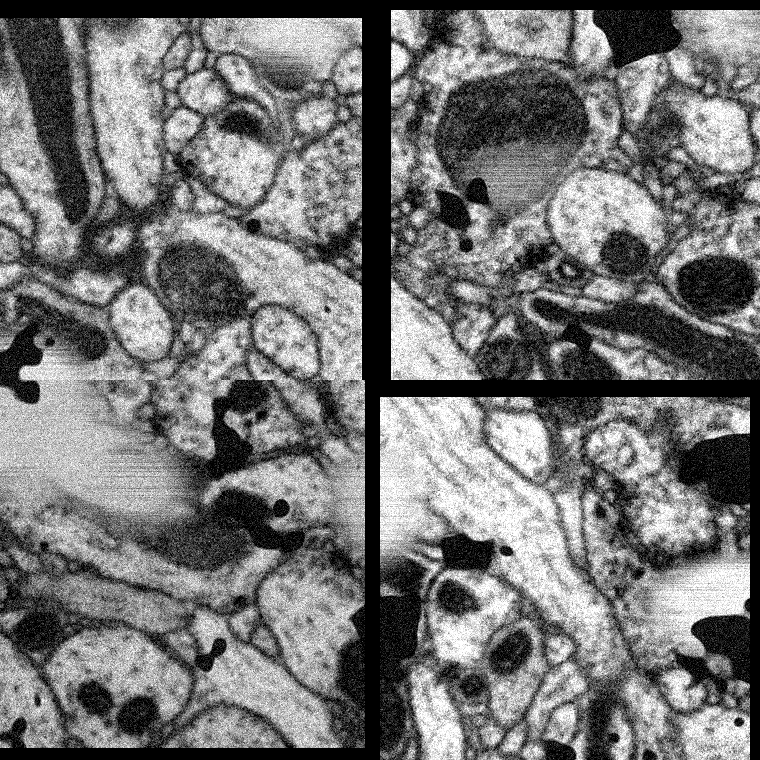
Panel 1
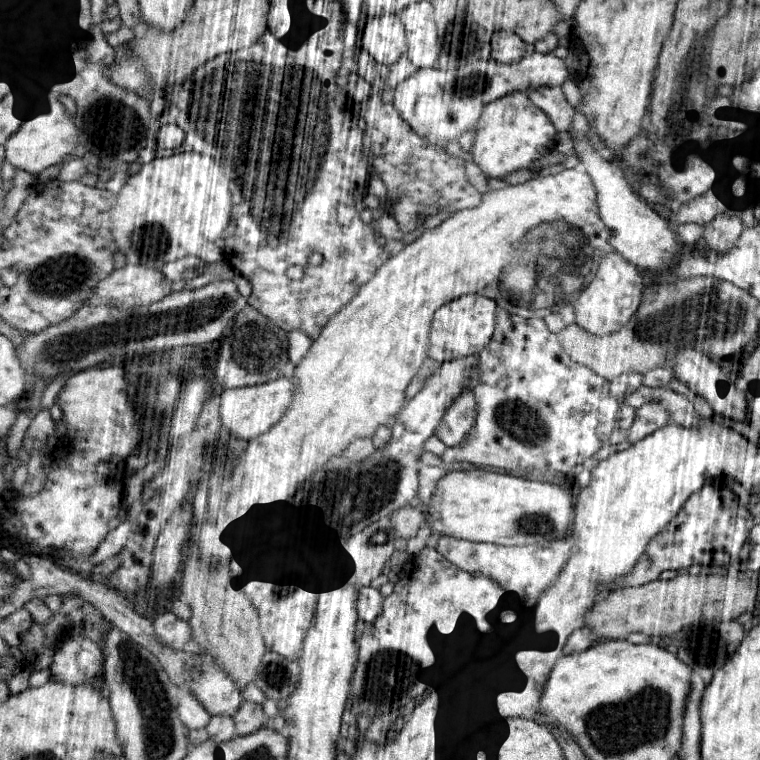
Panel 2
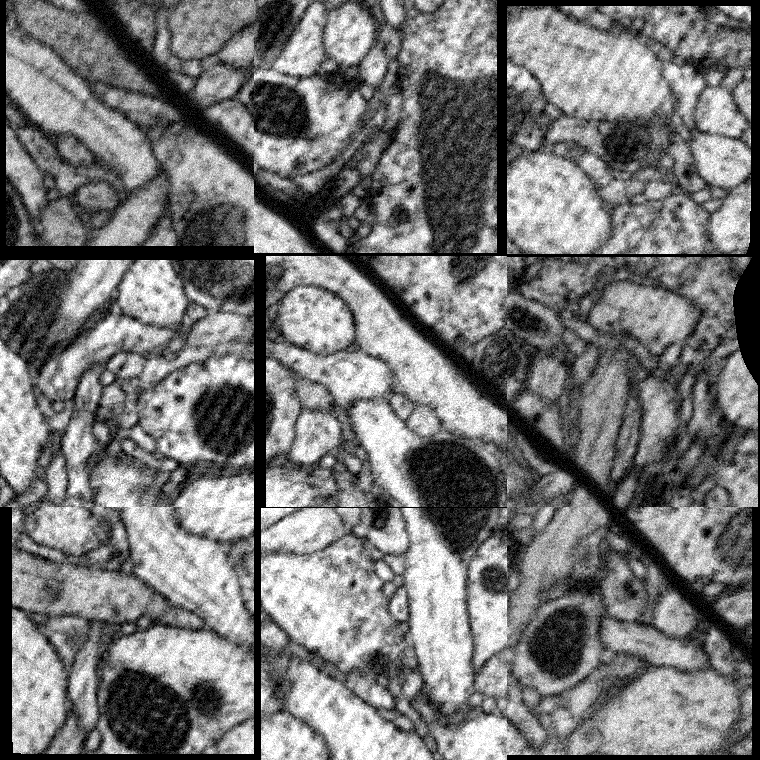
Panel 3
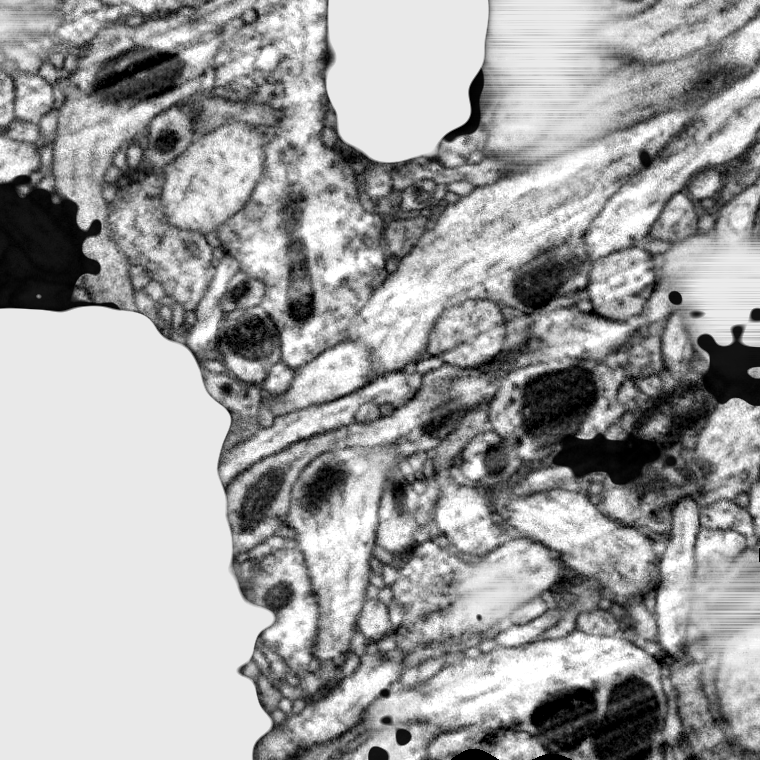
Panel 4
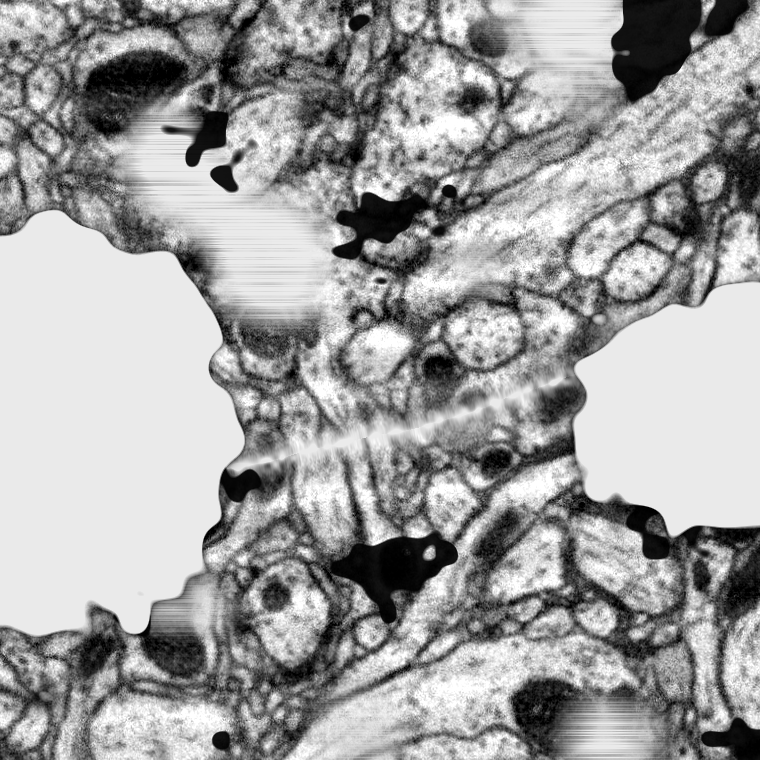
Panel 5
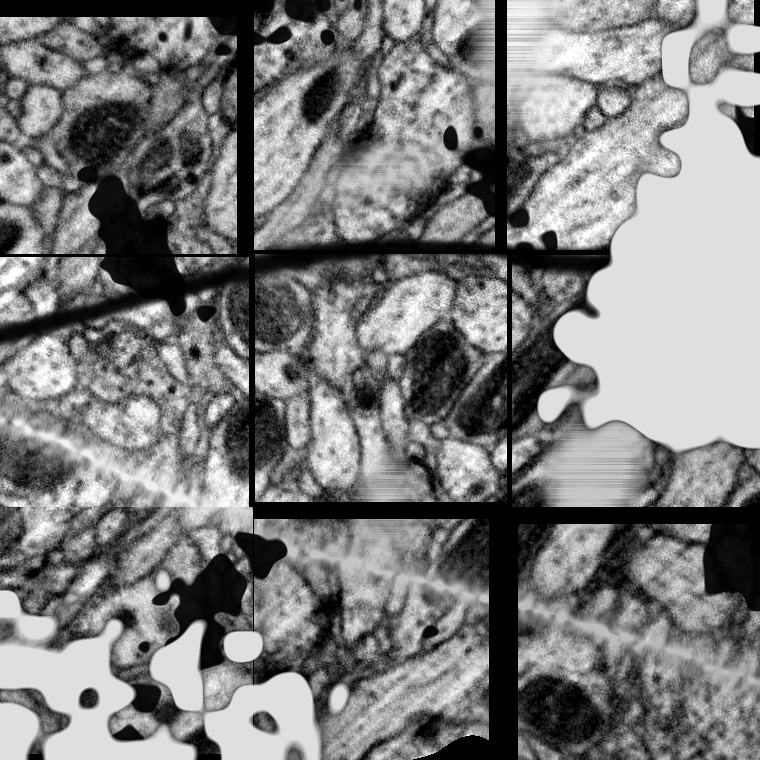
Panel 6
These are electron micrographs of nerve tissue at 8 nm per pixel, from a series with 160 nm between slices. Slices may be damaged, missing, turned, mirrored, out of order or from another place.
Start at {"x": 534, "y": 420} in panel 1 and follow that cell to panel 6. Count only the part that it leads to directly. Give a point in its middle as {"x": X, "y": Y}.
{"x": 406, "y": 308}

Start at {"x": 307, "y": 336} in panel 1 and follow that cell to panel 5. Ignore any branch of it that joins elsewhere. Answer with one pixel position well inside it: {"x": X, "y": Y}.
{"x": 481, "y": 334}

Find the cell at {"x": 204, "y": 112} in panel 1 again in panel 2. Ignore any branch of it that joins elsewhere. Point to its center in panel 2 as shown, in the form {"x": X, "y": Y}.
{"x": 439, "y": 105}

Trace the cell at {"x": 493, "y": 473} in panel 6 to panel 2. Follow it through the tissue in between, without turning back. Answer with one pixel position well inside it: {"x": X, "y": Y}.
{"x": 524, "y": 572}

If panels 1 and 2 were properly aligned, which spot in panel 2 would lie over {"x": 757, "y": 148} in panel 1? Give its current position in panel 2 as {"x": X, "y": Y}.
{"x": 13, "y": 139}

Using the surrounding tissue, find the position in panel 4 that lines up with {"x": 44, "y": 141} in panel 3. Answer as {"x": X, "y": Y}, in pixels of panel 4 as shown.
{"x": 734, "y": 162}

